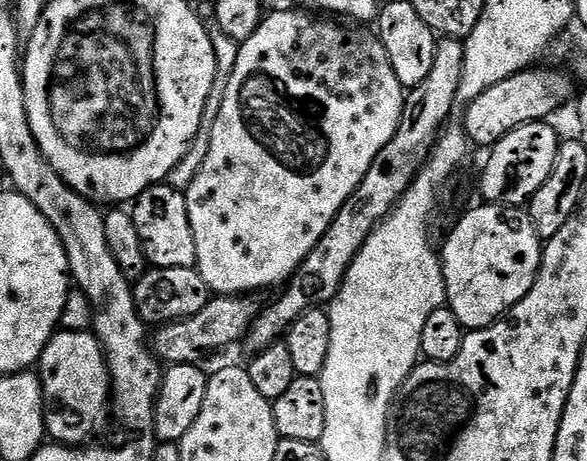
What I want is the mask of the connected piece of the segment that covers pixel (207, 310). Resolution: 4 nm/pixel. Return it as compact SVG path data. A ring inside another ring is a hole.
M216 296L189 318L178 319L173 323L158 326L151 337L151 350L154 356L166 364L202 362L201 359L244 338L250 324L257 316L259 307L250 296Z

